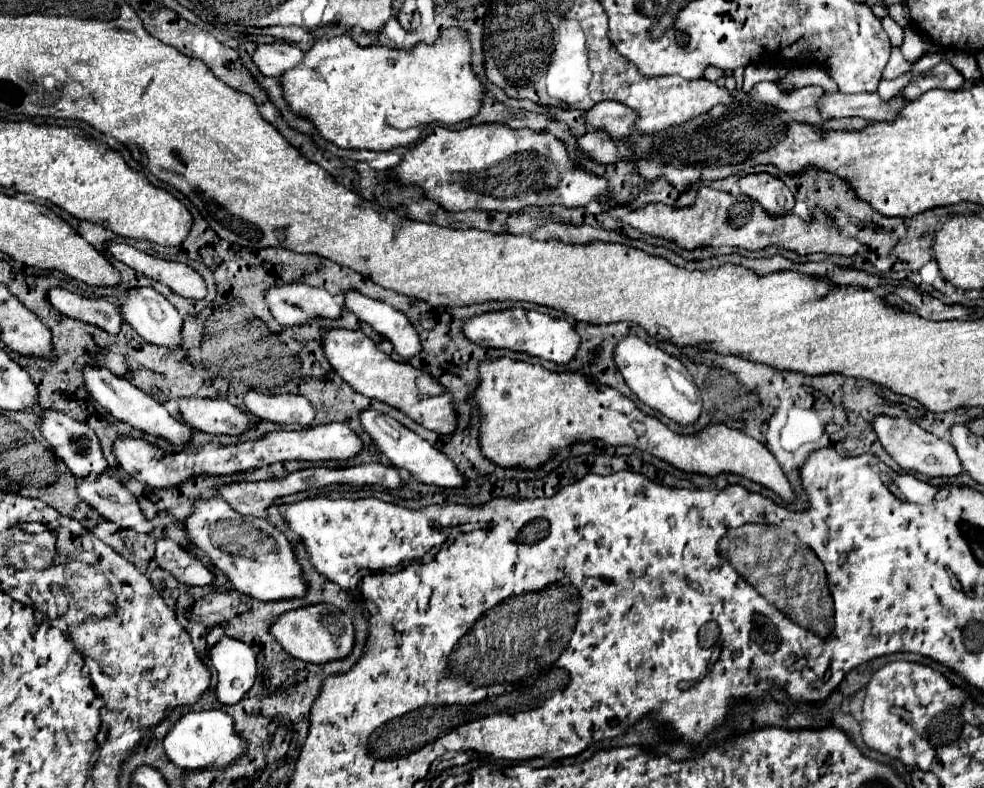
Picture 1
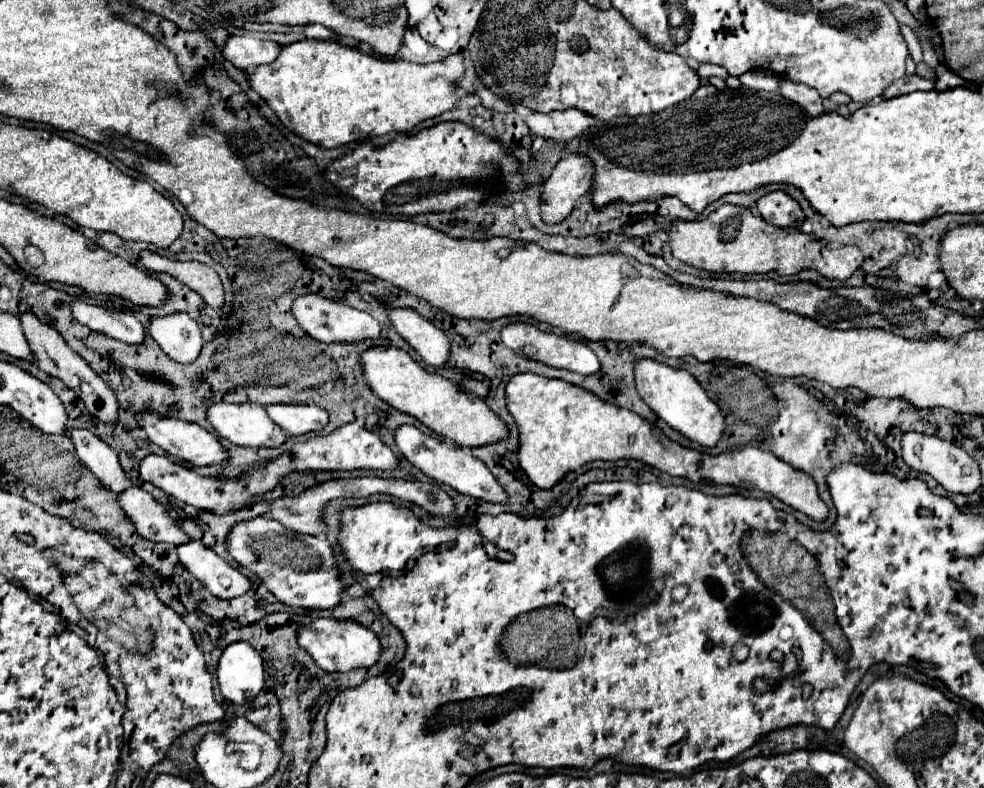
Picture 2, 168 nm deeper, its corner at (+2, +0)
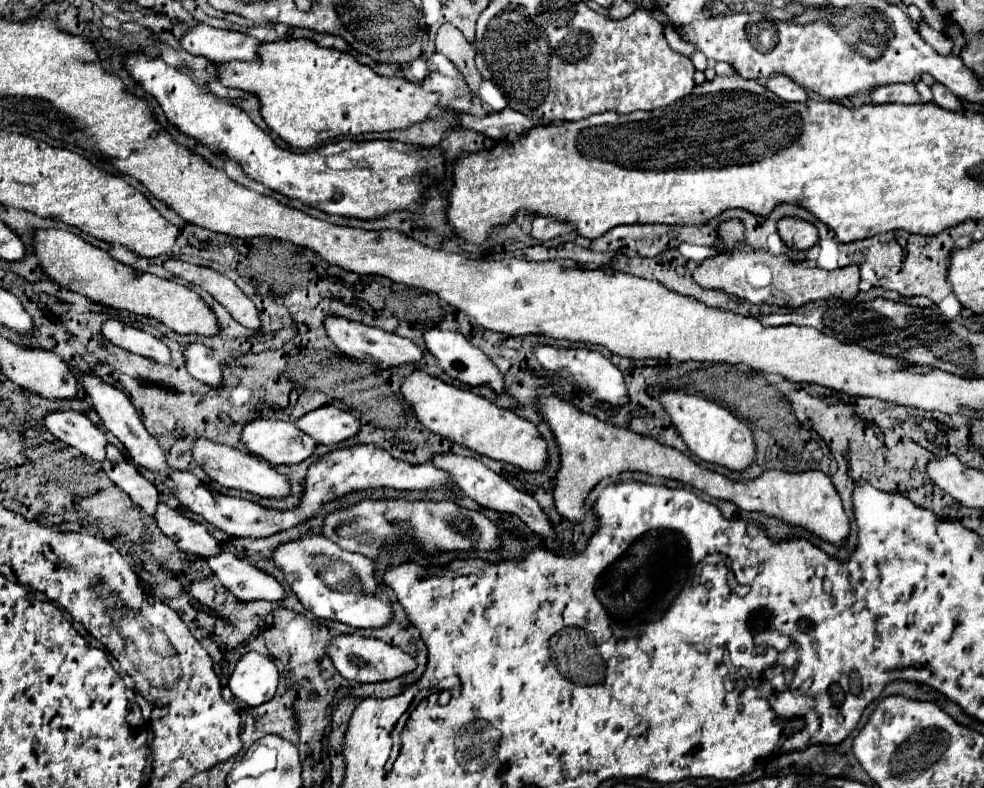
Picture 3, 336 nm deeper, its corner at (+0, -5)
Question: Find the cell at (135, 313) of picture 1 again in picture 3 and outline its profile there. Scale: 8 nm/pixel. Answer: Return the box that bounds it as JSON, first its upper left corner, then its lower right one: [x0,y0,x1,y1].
[186,343,222,389]

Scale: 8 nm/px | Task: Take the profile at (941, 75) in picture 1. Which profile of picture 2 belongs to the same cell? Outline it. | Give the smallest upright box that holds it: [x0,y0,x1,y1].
[882,76,936,98]

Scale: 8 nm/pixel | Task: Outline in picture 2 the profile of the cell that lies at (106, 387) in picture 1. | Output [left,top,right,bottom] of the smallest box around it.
[134,410,226,466]

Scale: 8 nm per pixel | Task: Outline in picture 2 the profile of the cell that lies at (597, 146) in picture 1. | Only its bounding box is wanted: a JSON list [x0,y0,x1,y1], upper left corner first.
[540,152,594,224]

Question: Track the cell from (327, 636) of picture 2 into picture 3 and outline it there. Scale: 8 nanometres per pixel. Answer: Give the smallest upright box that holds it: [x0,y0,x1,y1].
[328,635,416,683]

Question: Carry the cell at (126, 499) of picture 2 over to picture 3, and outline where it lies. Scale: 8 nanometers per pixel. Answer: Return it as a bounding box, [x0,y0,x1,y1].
[154,503,222,559]

